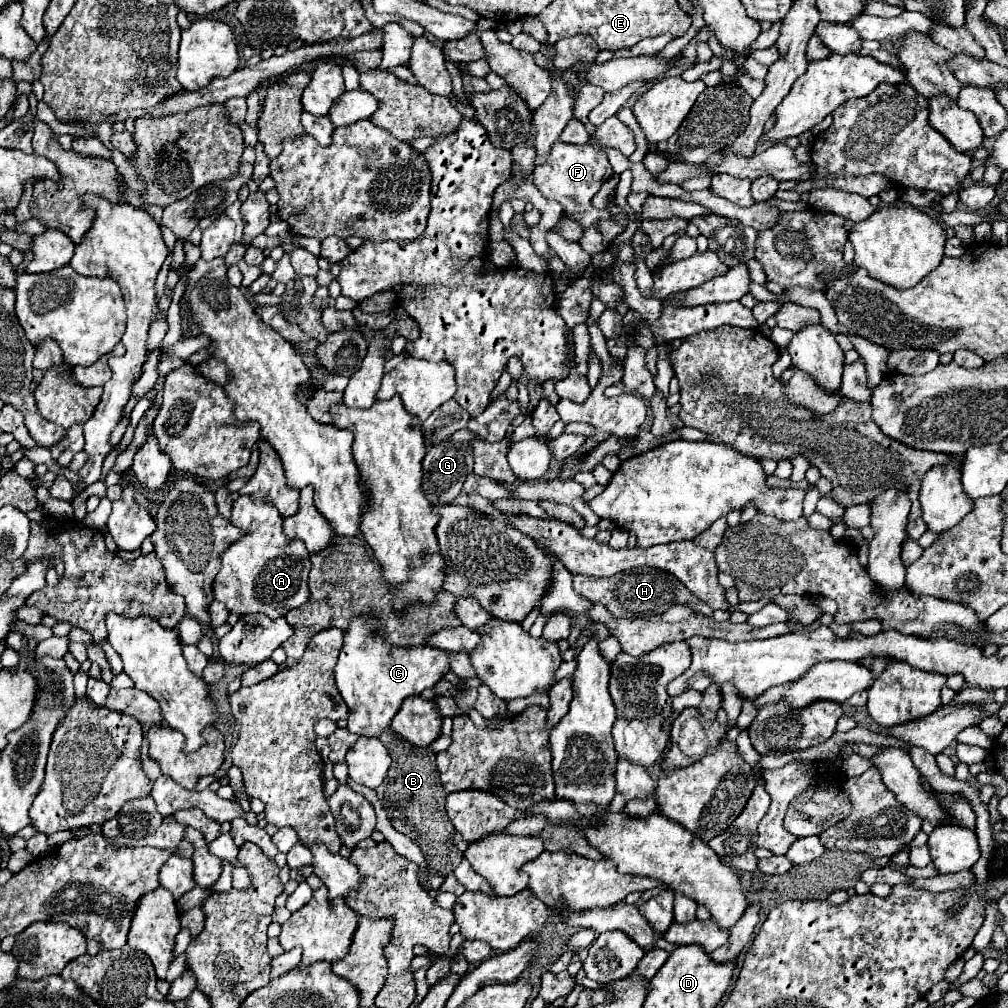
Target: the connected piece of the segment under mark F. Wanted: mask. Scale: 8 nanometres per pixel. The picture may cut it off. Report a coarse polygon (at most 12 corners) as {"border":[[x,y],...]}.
{"border":[[558,141],[534,185],[586,231],[592,197],[612,175],[602,149]]}

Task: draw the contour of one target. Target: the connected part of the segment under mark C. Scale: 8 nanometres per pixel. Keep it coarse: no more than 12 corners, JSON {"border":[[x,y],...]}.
{"border":[[352,619],[334,669],[348,731],[378,737],[406,697],[448,671],[446,651],[396,649]]}

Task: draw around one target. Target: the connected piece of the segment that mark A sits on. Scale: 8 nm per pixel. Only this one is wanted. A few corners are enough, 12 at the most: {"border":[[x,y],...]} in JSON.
{"border":[[240,495],[214,601],[284,617],[310,599],[310,553],[276,507]]}

